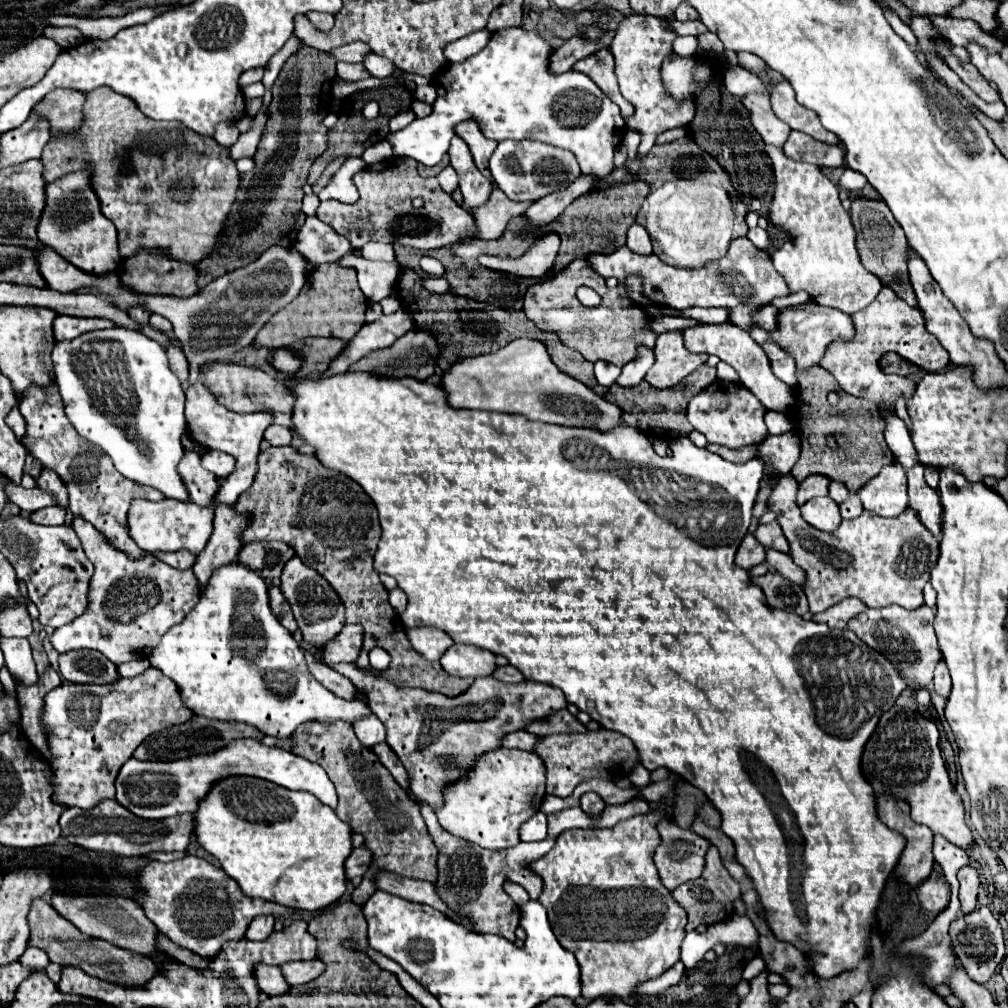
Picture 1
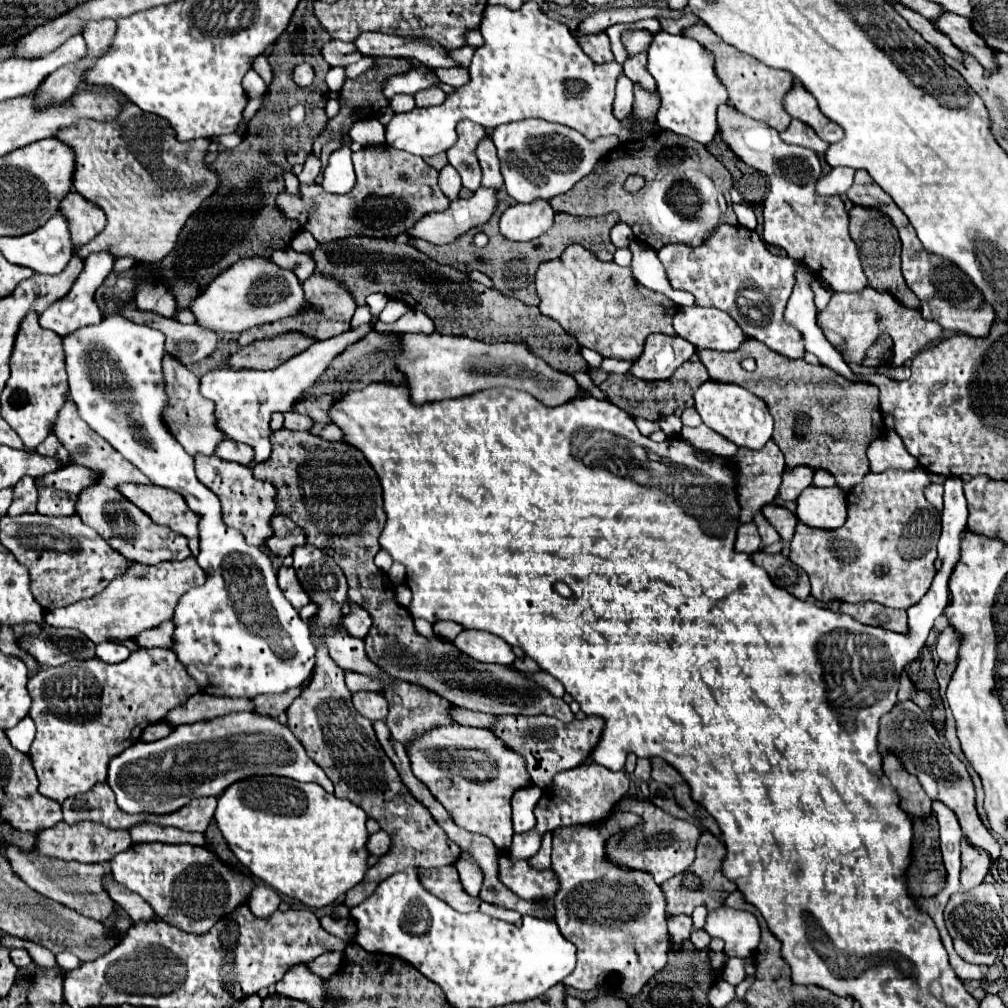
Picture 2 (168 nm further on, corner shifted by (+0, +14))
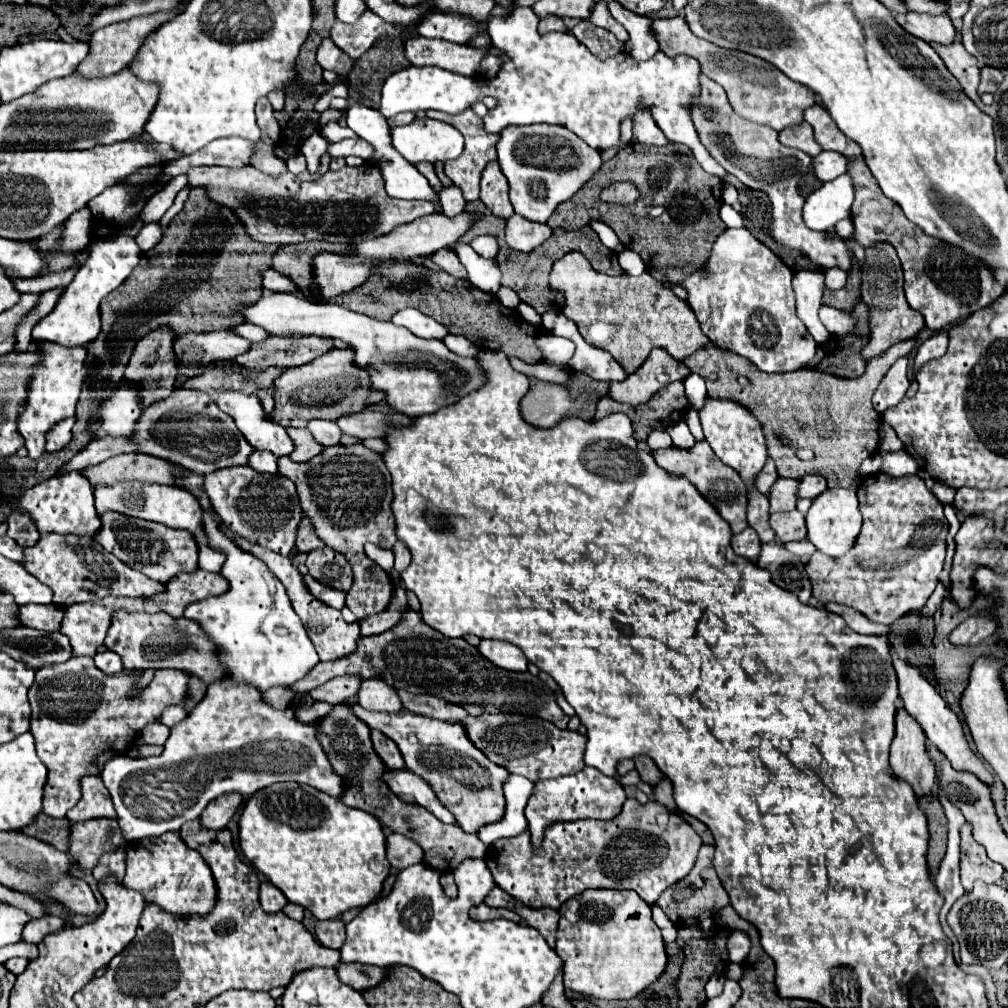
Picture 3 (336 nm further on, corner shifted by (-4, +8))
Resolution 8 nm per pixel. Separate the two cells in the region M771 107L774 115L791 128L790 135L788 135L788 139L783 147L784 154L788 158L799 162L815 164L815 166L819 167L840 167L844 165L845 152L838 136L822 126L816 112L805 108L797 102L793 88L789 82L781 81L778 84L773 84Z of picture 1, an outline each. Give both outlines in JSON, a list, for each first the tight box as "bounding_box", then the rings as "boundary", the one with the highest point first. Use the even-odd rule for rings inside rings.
[{"bounding_box":[771,81,841,145],"boundary":[[[781,81],[773,84],[771,91],[771,107],[779,120],[788,124],[791,131],[803,132],[811,138],[828,145],[841,145],[838,136],[826,130],[816,112],[809,110],[797,102],[791,84]]]},{"bounding_box":[783,131,844,167],"boundary":[[[790,131],[783,147],[784,154],[799,162],[808,162],[819,167],[844,165],[843,145],[828,145],[799,131]]]}]

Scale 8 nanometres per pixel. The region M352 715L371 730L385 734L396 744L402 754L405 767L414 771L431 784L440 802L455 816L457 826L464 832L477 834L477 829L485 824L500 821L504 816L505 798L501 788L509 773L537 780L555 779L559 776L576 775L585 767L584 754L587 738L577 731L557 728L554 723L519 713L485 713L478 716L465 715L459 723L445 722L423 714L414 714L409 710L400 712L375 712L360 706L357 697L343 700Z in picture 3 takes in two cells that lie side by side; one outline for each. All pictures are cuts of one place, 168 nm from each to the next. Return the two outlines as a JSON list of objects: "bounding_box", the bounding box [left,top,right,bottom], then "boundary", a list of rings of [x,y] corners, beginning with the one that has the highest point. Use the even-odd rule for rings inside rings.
[{"bounding_box":[343,697,509,834],"boundary":[[[357,697],[343,700],[343,705],[348,705],[352,715],[364,722],[368,728],[382,732],[396,744],[402,754],[405,767],[431,784],[440,802],[455,816],[457,826],[460,826],[464,832],[477,834],[477,829],[481,826],[500,821],[504,816],[505,798],[501,785],[505,777],[509,776],[508,770],[489,761],[488,757],[484,756],[483,752],[480,752],[480,749],[467,738],[464,727],[461,727],[460,723],[445,722],[423,714],[414,714],[409,710],[391,713],[367,710],[360,706]]]},{"bounding_box":[459,713,587,782],"boundary":[[[519,713],[465,715],[459,720],[467,738],[489,761],[531,782],[576,775],[585,767],[587,738],[577,731],[557,728],[554,723]]]}]

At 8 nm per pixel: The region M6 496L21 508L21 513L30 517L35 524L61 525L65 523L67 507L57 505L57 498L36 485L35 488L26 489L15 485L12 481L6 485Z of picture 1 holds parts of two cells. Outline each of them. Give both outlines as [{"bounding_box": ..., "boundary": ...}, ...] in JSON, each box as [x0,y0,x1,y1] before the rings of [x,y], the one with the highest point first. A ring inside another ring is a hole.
[{"bounding_box":[6,481,57,516],"boundary":[[[12,481],[6,485],[6,496],[21,508],[21,513],[29,516],[32,512],[51,506],[57,506],[57,498],[36,485],[35,488],[26,489],[21,485],[15,485]]]},{"bounding_box":[29,506,67,525],"boundary":[[[51,506],[29,514],[30,520],[40,525],[61,525],[66,520],[67,507]]]}]

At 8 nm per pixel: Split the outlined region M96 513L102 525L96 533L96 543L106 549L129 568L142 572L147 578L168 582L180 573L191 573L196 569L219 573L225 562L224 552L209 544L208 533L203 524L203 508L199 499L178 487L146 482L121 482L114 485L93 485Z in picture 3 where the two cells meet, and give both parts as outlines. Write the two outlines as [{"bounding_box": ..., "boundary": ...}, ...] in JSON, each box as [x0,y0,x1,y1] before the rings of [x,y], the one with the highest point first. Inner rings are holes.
[{"bounding_box":[93,482,225,573],"boundary":[[[121,482],[114,485],[99,483],[93,485],[96,513],[99,516],[113,511],[133,516],[134,518],[149,520],[164,524],[169,528],[188,530],[196,539],[199,549],[199,569],[219,573],[225,562],[224,552],[209,544],[208,533],[203,524],[203,508],[199,499],[190,492],[178,487],[146,482]]]},{"bounding_box":[96,511,199,582],"boundary":[[[113,511],[105,512],[99,518],[102,525],[96,533],[96,543],[117,556],[129,568],[144,573],[147,578],[168,582],[180,573],[191,573],[199,569],[198,545],[188,530],[169,528],[164,524]]]}]

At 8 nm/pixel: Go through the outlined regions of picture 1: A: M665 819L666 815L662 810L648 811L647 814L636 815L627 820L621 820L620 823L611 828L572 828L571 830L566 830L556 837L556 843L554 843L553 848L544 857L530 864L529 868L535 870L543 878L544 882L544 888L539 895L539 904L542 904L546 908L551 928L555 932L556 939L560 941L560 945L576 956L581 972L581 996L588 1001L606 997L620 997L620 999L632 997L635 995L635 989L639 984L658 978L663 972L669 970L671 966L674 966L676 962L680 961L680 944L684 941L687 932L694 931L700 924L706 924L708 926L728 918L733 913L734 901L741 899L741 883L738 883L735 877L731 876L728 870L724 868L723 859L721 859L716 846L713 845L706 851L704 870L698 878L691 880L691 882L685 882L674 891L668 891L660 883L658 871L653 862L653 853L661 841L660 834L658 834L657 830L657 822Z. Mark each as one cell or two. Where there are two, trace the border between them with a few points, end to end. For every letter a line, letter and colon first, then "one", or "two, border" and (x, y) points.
A: two, border (671, 891), (671, 897), (686, 914), (684, 928), (687, 931)

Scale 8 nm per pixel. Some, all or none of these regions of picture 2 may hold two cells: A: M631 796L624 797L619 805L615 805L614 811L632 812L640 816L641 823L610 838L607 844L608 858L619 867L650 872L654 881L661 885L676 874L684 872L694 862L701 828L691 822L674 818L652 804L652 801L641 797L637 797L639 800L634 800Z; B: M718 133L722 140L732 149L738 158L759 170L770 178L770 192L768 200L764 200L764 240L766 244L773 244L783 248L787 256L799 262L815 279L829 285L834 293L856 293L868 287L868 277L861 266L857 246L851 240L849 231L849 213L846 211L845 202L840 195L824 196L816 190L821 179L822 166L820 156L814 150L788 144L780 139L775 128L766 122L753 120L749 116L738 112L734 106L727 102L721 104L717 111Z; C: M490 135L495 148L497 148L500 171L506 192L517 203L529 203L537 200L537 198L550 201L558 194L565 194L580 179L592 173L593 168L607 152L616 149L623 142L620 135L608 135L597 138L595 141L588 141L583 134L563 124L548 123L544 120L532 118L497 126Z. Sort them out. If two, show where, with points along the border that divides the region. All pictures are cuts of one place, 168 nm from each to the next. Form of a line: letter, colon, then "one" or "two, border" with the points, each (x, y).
A: one
B: one
C: one

